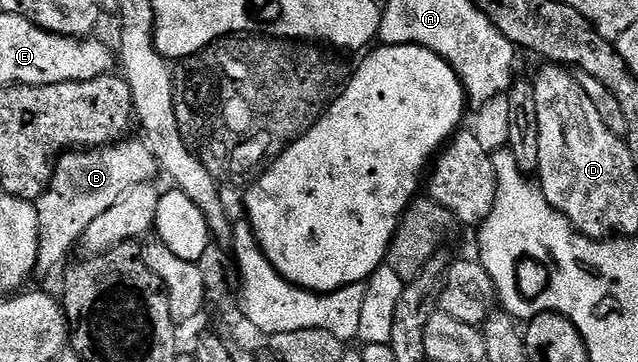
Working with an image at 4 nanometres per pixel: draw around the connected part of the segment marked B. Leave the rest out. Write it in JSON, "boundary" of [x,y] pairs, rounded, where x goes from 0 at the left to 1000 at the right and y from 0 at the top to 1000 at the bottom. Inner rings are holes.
{"boundary":[[[190,384],[179,401],[138,406],[130,417],[107,417],[92,436],[85,467],[80,514],[61,547],[63,680],[61,740],[82,743],[130,657],[135,627],[179,561],[193,555],[210,517],[234,508],[248,478],[248,453],[238,406],[226,384],[201,390]]]}

